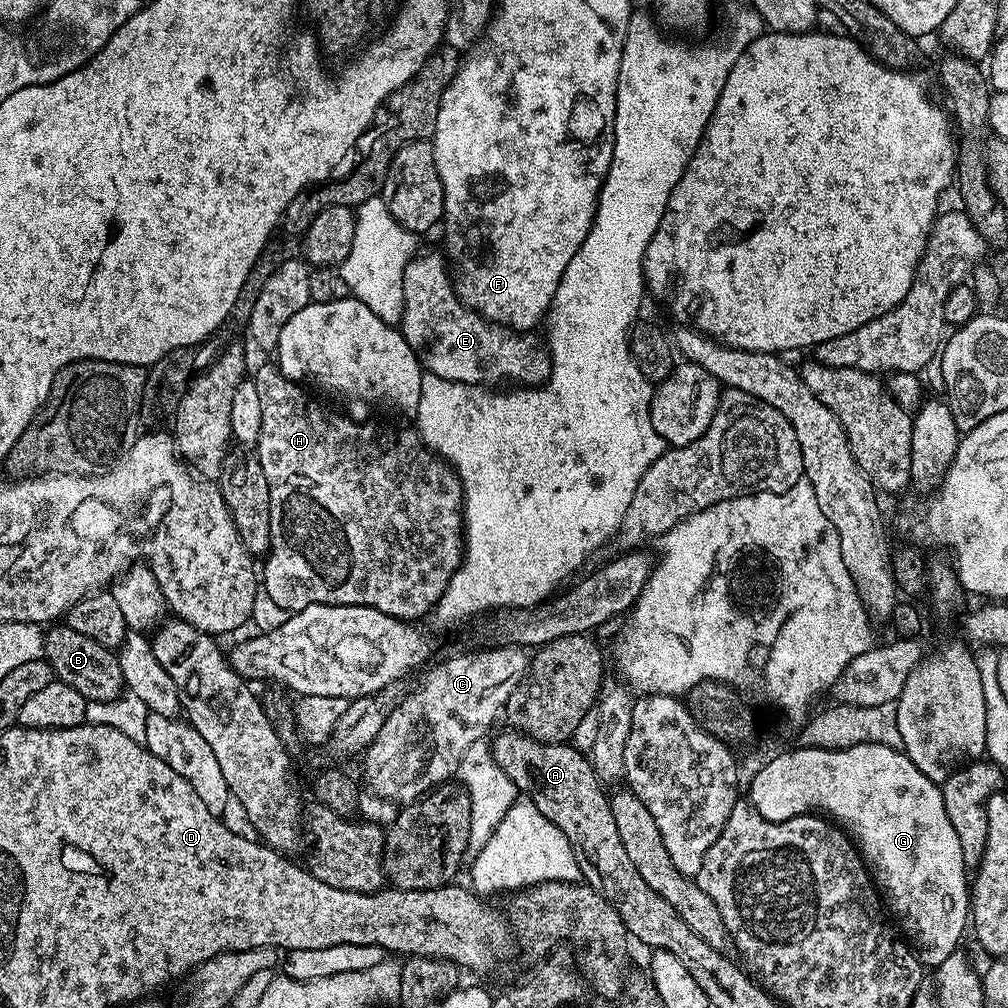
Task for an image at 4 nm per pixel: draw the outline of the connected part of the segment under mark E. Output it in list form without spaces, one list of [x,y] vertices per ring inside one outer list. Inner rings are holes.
[[[436,252],[413,255],[402,273],[402,284],[406,291],[402,296],[398,327],[406,342],[410,342],[416,351],[421,365],[431,375],[455,384],[477,386],[500,384],[503,380],[512,384],[508,386],[547,384],[552,375],[549,349],[543,343],[540,345],[532,334],[521,334],[495,323],[469,307],[454,283],[449,261],[441,256]]]

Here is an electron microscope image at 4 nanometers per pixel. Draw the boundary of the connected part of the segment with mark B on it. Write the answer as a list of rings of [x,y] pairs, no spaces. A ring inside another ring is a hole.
[[[60,622],[43,633],[43,659],[52,670],[57,681],[84,696],[85,701],[115,700],[121,695],[122,681],[117,657],[99,641],[86,634],[80,634],[66,623]],[[57,627],[57,628],[56,628]],[[49,631],[49,632],[48,632]]]

